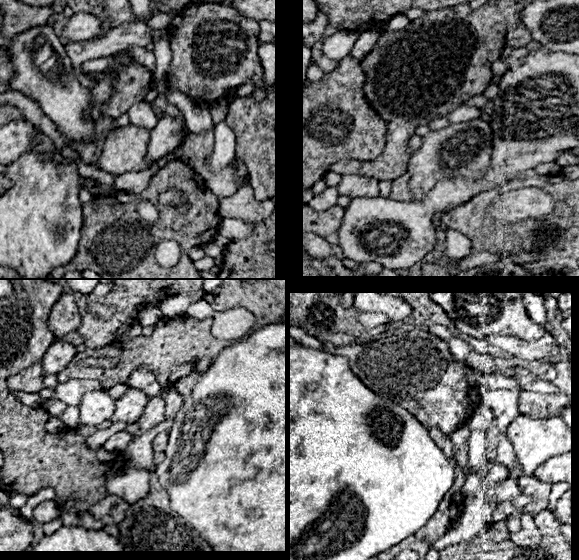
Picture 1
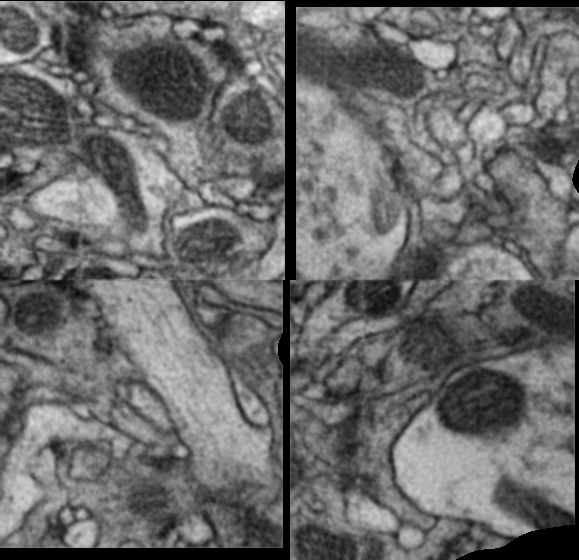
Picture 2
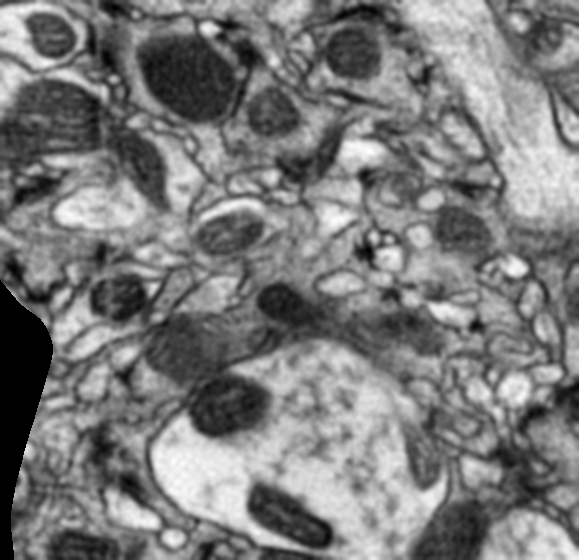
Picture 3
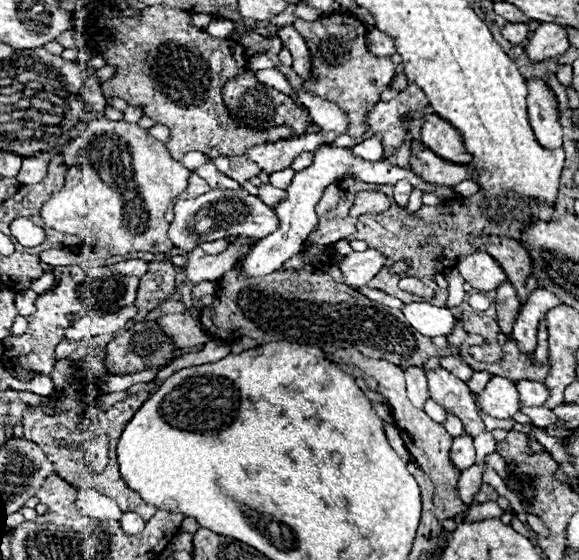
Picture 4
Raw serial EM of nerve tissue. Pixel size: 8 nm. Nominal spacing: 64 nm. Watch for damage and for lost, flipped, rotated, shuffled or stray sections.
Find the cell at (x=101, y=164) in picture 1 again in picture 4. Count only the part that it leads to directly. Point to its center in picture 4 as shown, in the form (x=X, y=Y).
(x=438, y=137)

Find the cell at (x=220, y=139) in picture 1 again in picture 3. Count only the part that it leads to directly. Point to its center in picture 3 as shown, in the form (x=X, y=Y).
(x=355, y=156)

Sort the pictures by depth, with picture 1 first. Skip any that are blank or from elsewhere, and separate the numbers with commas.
1, 3, 2, 4

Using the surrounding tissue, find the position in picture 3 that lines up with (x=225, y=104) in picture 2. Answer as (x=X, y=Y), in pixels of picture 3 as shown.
(x=248, y=100)

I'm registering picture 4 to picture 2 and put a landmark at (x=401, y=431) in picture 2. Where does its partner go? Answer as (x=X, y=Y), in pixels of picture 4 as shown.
(x=125, y=427)

